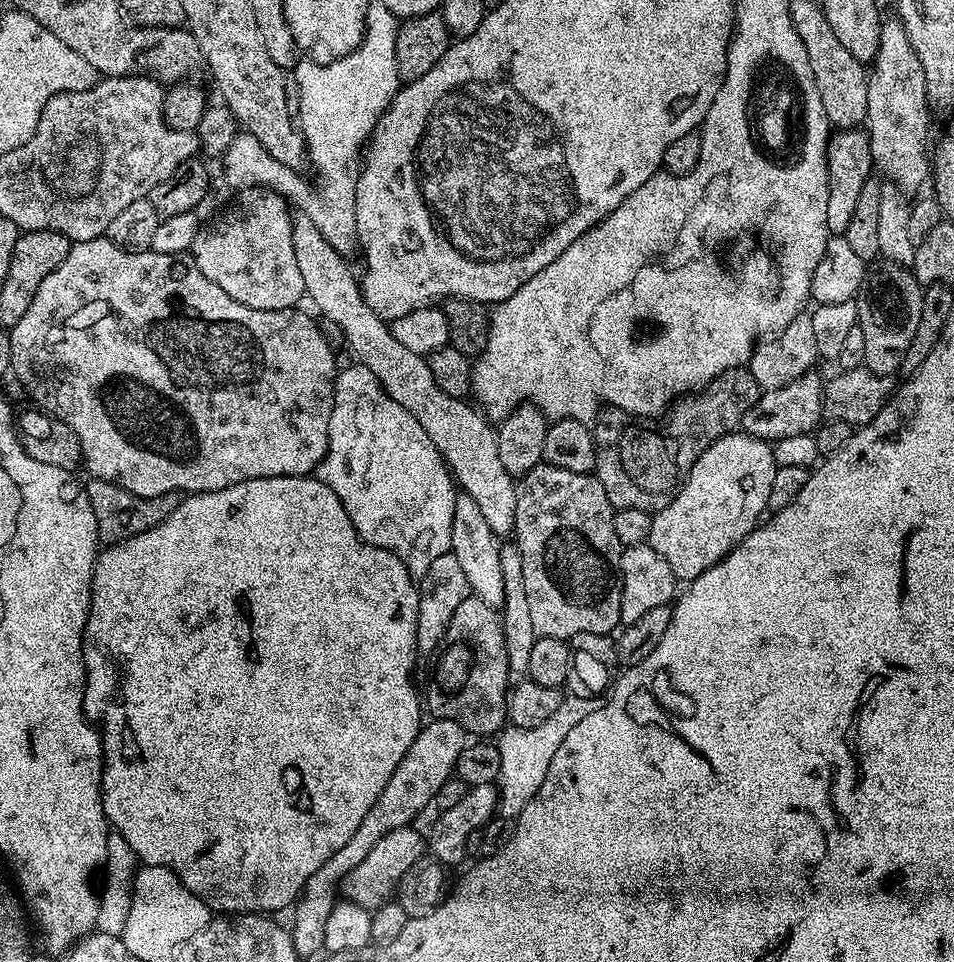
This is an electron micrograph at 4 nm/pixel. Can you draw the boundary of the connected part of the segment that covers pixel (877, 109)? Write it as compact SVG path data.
M899 18L885 19L880 26L880 45L868 72L866 94L867 116L865 129L870 138L873 167L886 172L889 181L902 192L913 194L929 181L931 173L930 114L926 94L926 74L922 74L922 62L910 46L906 26Z

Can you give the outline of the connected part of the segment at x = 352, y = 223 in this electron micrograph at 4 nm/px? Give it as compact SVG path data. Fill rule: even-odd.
M379 2L369 3L364 37L355 50L327 62L304 58L294 69L294 79L300 89L298 123L304 134L307 159L316 167L320 188L311 188L297 169L278 162L258 138L243 130L237 131L234 142L230 142L222 157L224 176L236 190L267 186L285 201L296 203L302 215L318 226L318 234L341 254L348 254L358 244L356 179L360 176L362 149L372 136L380 115L389 108L402 87L396 53L400 25L401 21L386 6Z

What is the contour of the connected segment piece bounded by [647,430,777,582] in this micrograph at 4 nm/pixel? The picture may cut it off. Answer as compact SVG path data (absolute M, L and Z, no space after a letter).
M743 430L720 436L703 452L698 462L694 462L674 502L670 502L670 506L653 515L647 543L655 552L662 554L662 558L666 558L677 581L691 582L698 579L703 572L710 570L710 566L726 558L758 527L762 517L769 511L770 486L774 482L776 470L773 445L767 440L749 436Z

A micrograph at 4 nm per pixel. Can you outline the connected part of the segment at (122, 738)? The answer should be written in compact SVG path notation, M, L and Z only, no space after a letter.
M312 474L254 478L243 480L234 486L226 486L222 490L185 495L174 514L166 518L166 522L120 544L107 545L96 558L96 569L92 575L92 601L84 627L84 714L98 724L100 720L99 727L102 729L104 773L100 793L104 816L114 831L122 834L126 842L130 842L130 850L134 850L137 861L141 865L169 868L216 914L276 914L272 912L280 912L283 908L291 909L304 891L310 874L314 874L314 870L318 870L318 866L322 866L322 862L326 862L330 854L342 850L342 846L350 842L354 830L358 830L362 818L366 818L366 810L370 810L370 806L378 802L378 794L382 794L386 782L390 782L390 774L398 770L398 762L402 762L406 750L410 750L414 738L420 733L422 696L421 693L420 696L416 693L416 688L412 685L412 671L416 668L416 656L418 657L416 631L419 601L417 581L408 573L403 562L390 550L382 550L361 540L350 522L350 514L346 514L342 502L338 502L338 494L334 494L330 486L326 486Z

